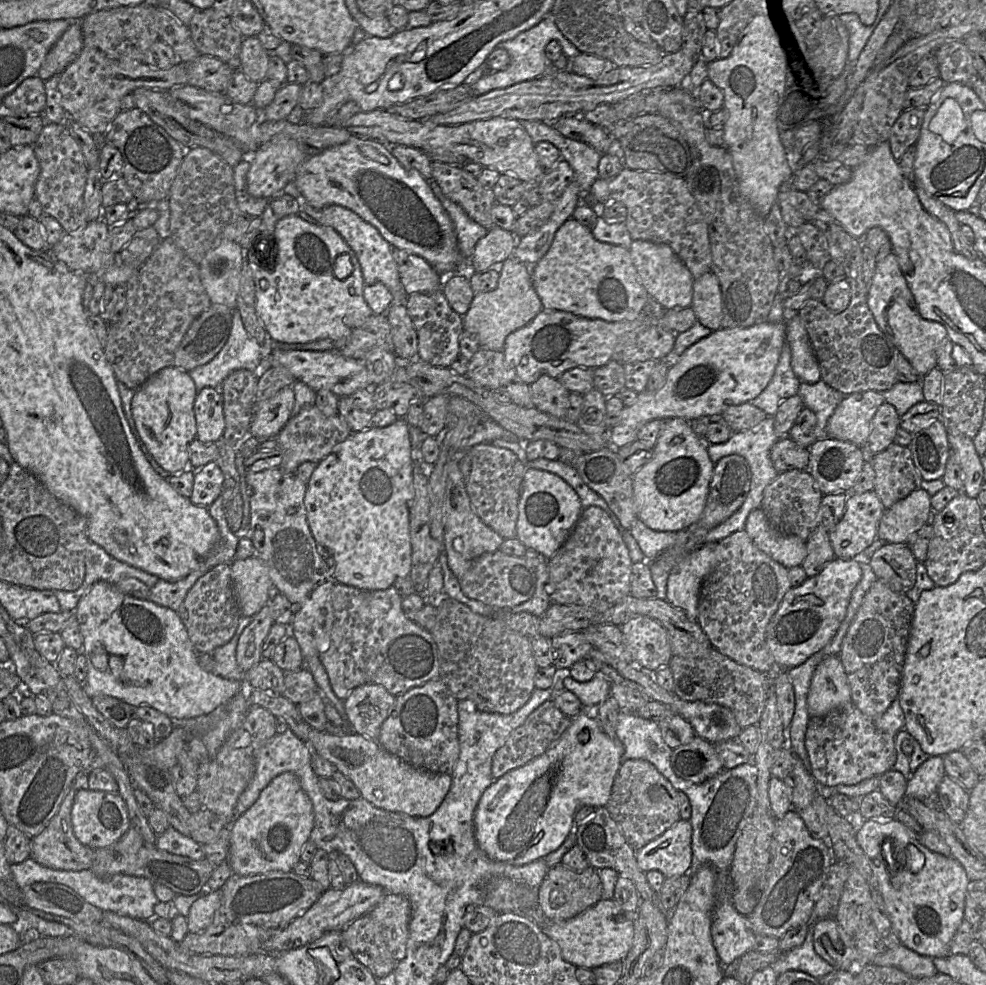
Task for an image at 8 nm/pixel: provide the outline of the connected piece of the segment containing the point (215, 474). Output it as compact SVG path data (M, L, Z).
M210 463L195 471L193 491L189 497L196 505L208 508L223 492L224 475L217 463Z

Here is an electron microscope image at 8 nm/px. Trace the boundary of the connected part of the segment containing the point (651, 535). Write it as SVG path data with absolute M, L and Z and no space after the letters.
M636 520L629 531L648 562L654 561L666 549L688 542L688 531L656 531L647 527L640 520Z

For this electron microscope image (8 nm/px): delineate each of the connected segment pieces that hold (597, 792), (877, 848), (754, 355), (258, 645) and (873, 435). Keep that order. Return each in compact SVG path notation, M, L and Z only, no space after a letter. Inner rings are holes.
M583 710L577 716L572 718L570 726L542 755L533 759L524 766L506 773L501 778L494 780L493 783L485 790L474 813L474 832L479 848L491 859L509 863L515 866L522 866L531 863L535 860L544 858L549 853L557 850L564 843L567 837L573 833L575 828L574 815L580 807L592 806L595 809L599 807L605 807L611 794L611 788L615 775L622 761L624 760L623 754L624 746L622 743L619 740L613 741L609 738L609 736L602 730L593 711Z
M896 819L866 820L856 840L875 876L875 887L883 899L892 928L905 947L930 958L950 954L952 937L964 920L969 879L963 866L952 856L930 851L909 835ZM890 842L895 865L889 871L882 846Z
M760 322L749 327L720 328L690 346L669 369L664 386L657 392L644 391L636 402L624 407L618 422L608 430L609 446L619 449L637 441L640 428L652 420L681 418L690 422L702 416L719 416L726 408L750 402L772 379L786 342L786 322Z
M268 603L244 629L236 650L237 664L244 672L247 673L263 659L263 645L274 624Z
M887 402L882 403L873 416L868 439L862 446L865 453L875 455L893 443L899 422L895 408Z

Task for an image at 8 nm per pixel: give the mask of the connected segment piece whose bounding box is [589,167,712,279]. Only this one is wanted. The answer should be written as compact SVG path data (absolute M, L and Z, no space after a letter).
M624 167L611 179L597 178L589 189L595 204L600 206L612 201L621 202L627 210L626 227L632 240L647 240L668 245L689 269L694 279L712 269L711 244L704 216L683 178L673 178L662 172L632 170Z

